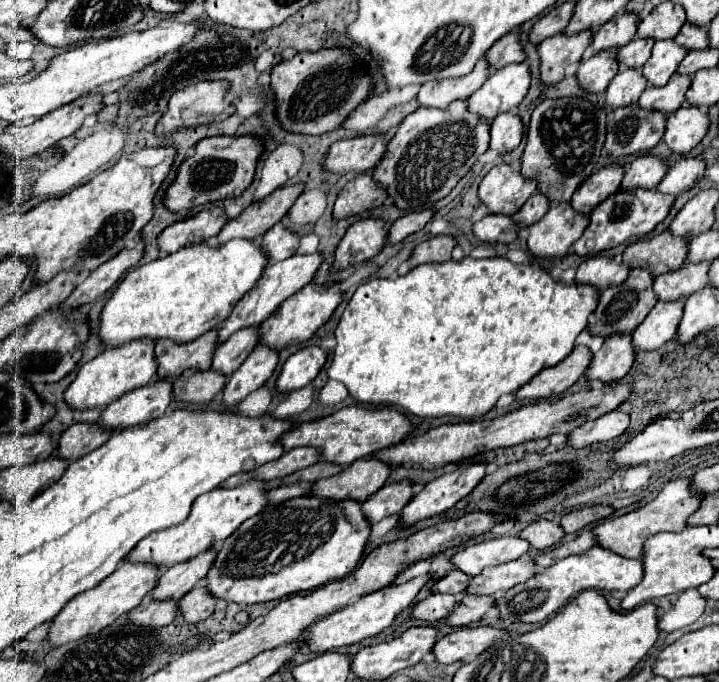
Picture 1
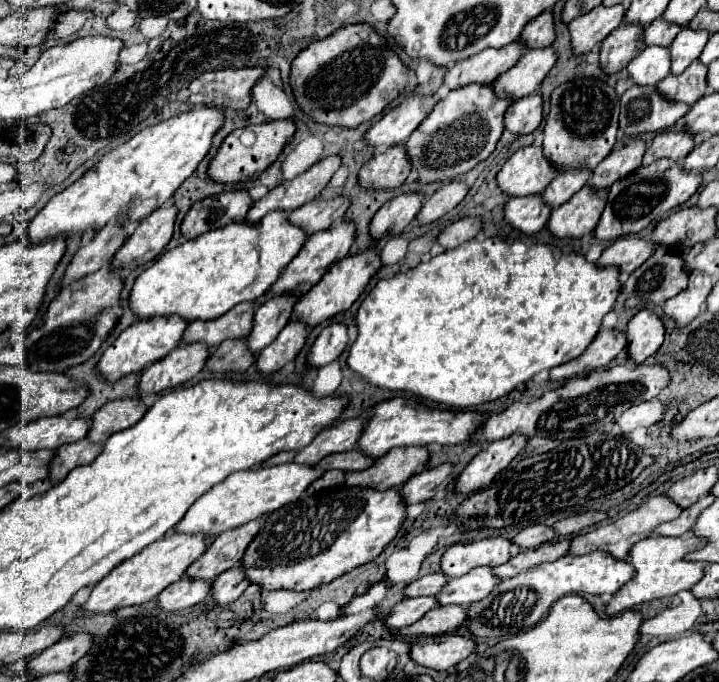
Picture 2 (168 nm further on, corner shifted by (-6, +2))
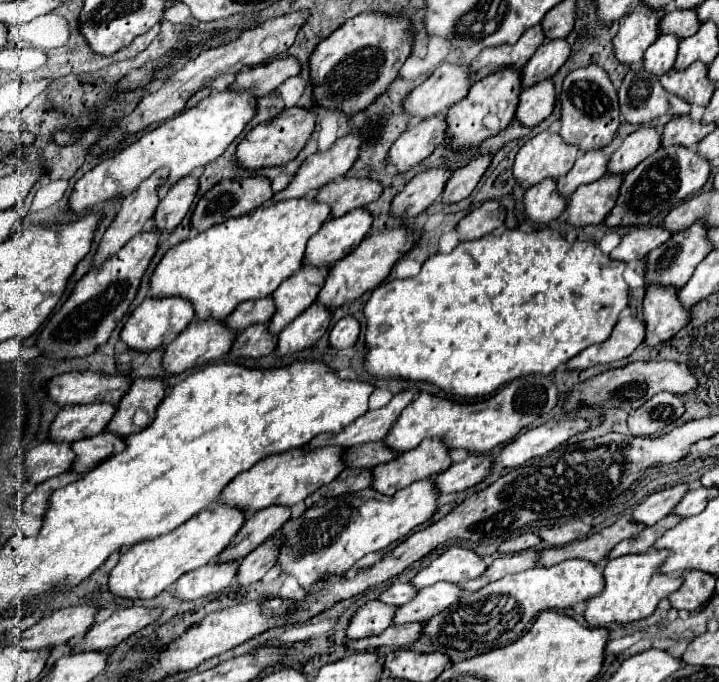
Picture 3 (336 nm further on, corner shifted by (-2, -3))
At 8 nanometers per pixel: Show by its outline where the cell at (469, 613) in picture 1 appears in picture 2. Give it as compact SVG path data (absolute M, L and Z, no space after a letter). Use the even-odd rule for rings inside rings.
M450 604L450 606L436 606L432 608L428 614L424 614L424 618L408 628L400 628L396 630L402 636L418 636L418 634L446 634L446 632L454 632L458 630L464 622L468 622L468 610L458 606L458 604Z

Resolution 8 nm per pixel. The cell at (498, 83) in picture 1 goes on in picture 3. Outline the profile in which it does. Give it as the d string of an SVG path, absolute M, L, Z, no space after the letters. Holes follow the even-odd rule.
M552 39L538 47L532 59L522 69L522 89L552 77L568 61L570 45L566 39Z

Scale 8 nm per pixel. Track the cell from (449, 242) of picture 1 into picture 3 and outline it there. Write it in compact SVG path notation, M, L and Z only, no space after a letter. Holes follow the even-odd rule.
M486 201L480 207L472 209L460 223L458 223L458 231L462 235L462 241L468 239L480 239L488 233L492 233L494 229L502 227L506 219L504 209L496 203L496 201Z

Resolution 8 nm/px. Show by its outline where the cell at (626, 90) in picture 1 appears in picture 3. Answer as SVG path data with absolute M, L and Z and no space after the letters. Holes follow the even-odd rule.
M660 35L644 53L644 67L654 75L664 75L674 67L678 55L678 35Z

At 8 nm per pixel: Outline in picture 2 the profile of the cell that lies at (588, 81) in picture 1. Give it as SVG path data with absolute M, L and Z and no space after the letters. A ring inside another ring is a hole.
M620 24L600 44L600 68L606 76L622 70L646 46L642 40L644 28L638 24Z

